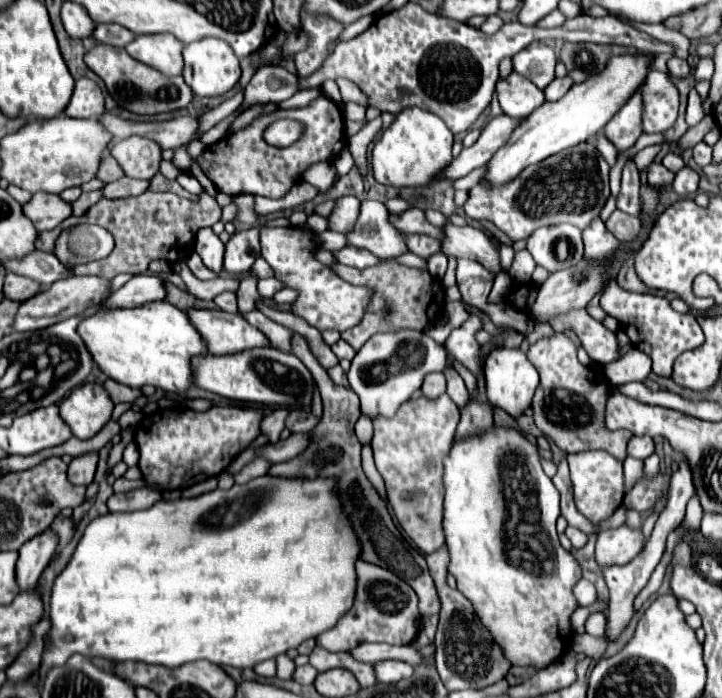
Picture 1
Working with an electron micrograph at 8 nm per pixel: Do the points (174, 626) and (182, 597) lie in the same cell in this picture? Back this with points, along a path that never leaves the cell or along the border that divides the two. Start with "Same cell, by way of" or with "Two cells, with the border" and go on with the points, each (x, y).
Same cell, by way of (178, 612)

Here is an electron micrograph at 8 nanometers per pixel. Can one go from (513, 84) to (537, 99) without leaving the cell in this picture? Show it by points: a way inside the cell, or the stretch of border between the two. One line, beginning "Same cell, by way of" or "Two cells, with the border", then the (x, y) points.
Same cell, by way of (525, 86)

